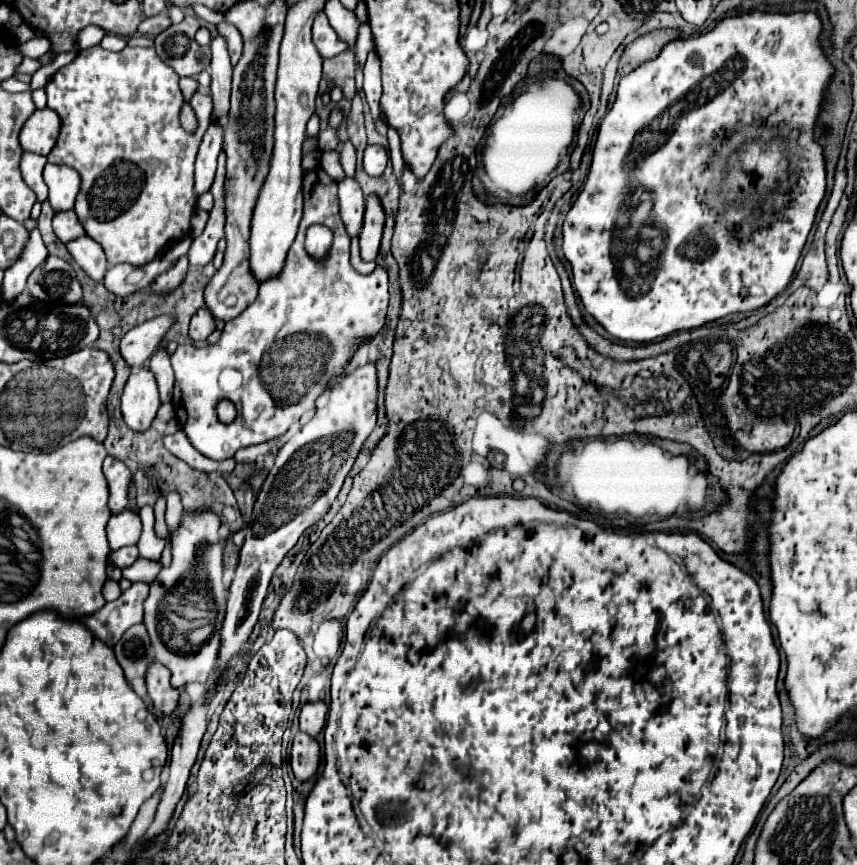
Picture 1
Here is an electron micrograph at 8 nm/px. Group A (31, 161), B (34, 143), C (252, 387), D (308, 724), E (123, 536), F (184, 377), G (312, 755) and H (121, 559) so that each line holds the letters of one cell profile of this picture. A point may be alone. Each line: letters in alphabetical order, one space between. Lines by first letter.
A
B
C F
D
E
G
H

